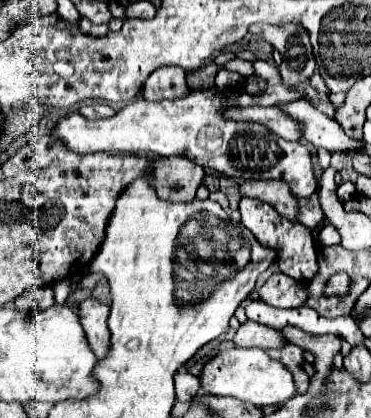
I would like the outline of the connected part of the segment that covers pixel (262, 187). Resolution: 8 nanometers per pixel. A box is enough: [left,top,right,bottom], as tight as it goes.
[240,181,300,221]

